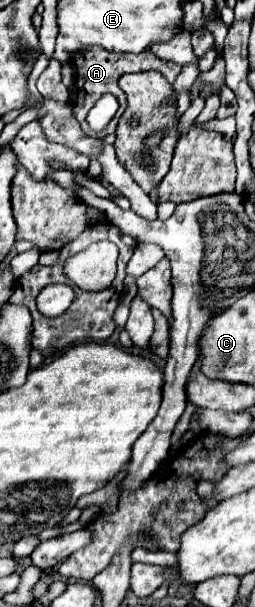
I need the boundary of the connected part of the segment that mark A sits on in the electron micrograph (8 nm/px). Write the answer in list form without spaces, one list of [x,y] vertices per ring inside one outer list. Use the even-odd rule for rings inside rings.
[[[87,46],[81,48],[71,62],[75,62],[75,84],[73,84],[73,116],[77,118],[77,122],[81,124],[83,132],[87,136],[95,136],[99,138],[97,132],[93,132],[89,126],[85,126],[85,116],[87,112],[93,108],[93,104],[103,96],[103,94],[113,94],[117,100],[125,100],[125,94],[121,92],[121,88],[117,86],[117,80],[127,74],[127,72],[145,72],[145,70],[161,70],[161,74],[169,80],[175,82],[175,78],[179,76],[181,68],[175,62],[167,62],[167,60],[159,60],[155,54],[141,52],[141,54],[117,54],[117,52],[107,52],[101,50],[101,46]]]

